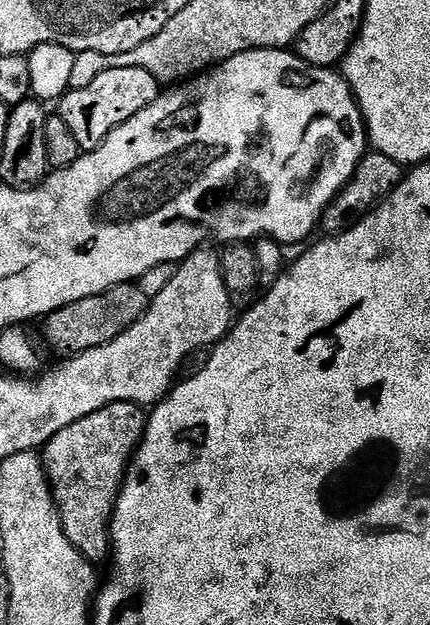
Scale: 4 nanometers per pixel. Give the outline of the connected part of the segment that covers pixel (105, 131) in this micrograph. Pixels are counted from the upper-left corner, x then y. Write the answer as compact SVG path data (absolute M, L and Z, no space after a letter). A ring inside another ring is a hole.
M111 68L90 86L74 88L64 93L58 104L58 114L70 126L74 138L78 138L81 150L91 150L104 143L106 137L118 126L122 126L134 114L146 110L160 97L162 85L145 68Z

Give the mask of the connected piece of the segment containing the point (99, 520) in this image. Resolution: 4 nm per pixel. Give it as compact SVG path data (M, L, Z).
M114 402L110 406L102 406L102 410L94 410L94 414L86 414L86 418L74 422L74 426L58 430L58 434L54 434L54 438L50 438L50 442L42 449L44 472L52 486L56 508L60 511L62 530L66 530L66 538L70 538L72 545L90 562L109 559L112 512L124 484L124 475L128 473L128 465L132 463L132 457L140 447L145 423L146 412L141 405Z

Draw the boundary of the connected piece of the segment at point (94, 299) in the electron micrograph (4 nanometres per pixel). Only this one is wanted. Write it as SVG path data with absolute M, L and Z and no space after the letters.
M133 282L119 284L102 294L94 294L90 298L82 298L78 302L70 302L66 306L54 310L50 315L43 317L44 340L54 351L61 352L61 357L64 358L77 356L77 354L86 350L94 350L106 342L114 342L114 338L118 338L118 334L130 330L130 326L134 326L134 322L138 322L138 318L142 318L142 314L148 309L149 299L149 296L142 294L139 283Z

